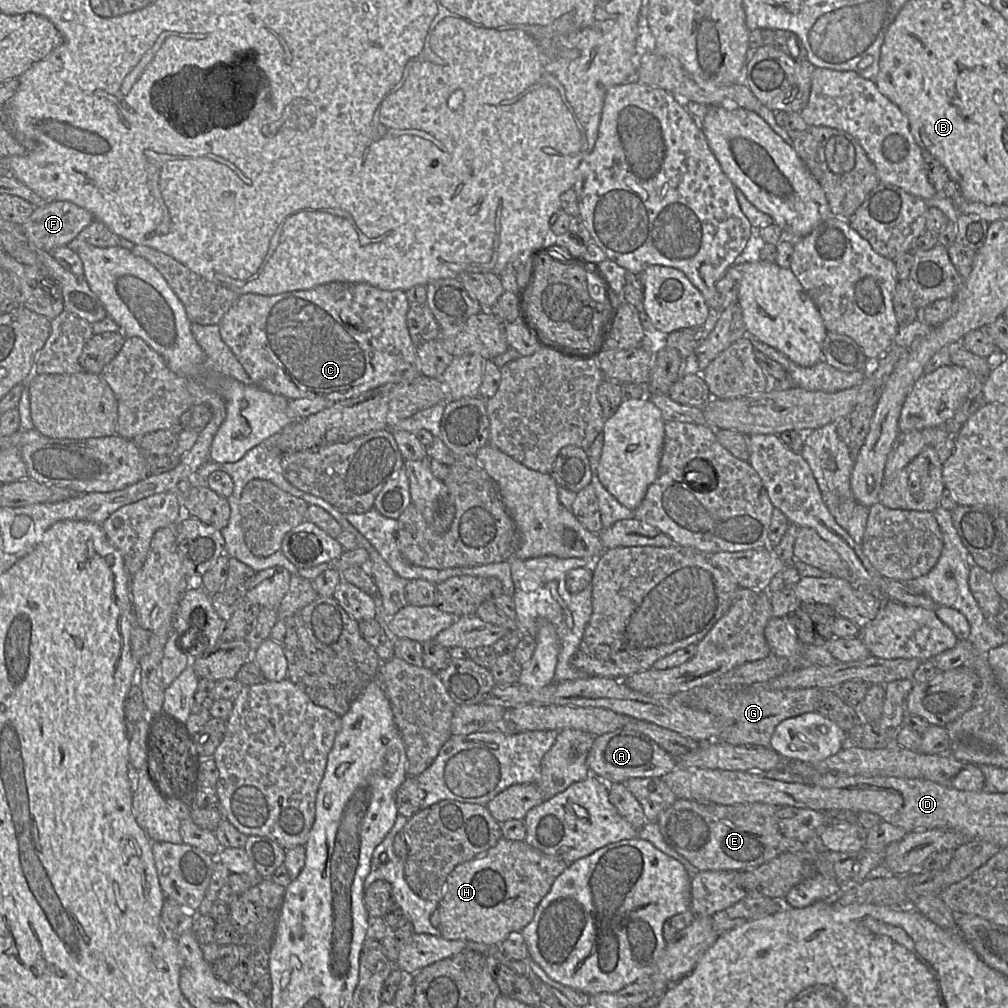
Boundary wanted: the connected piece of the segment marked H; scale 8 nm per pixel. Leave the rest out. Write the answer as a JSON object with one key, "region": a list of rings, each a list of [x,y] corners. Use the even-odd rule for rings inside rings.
{"region":[[[501,838],[487,852],[457,865],[447,876],[444,894],[437,906],[440,917],[437,928],[441,937],[447,940],[499,945],[509,933],[521,932],[532,921],[537,906],[568,865],[561,859],[530,846],[525,841]]]}

